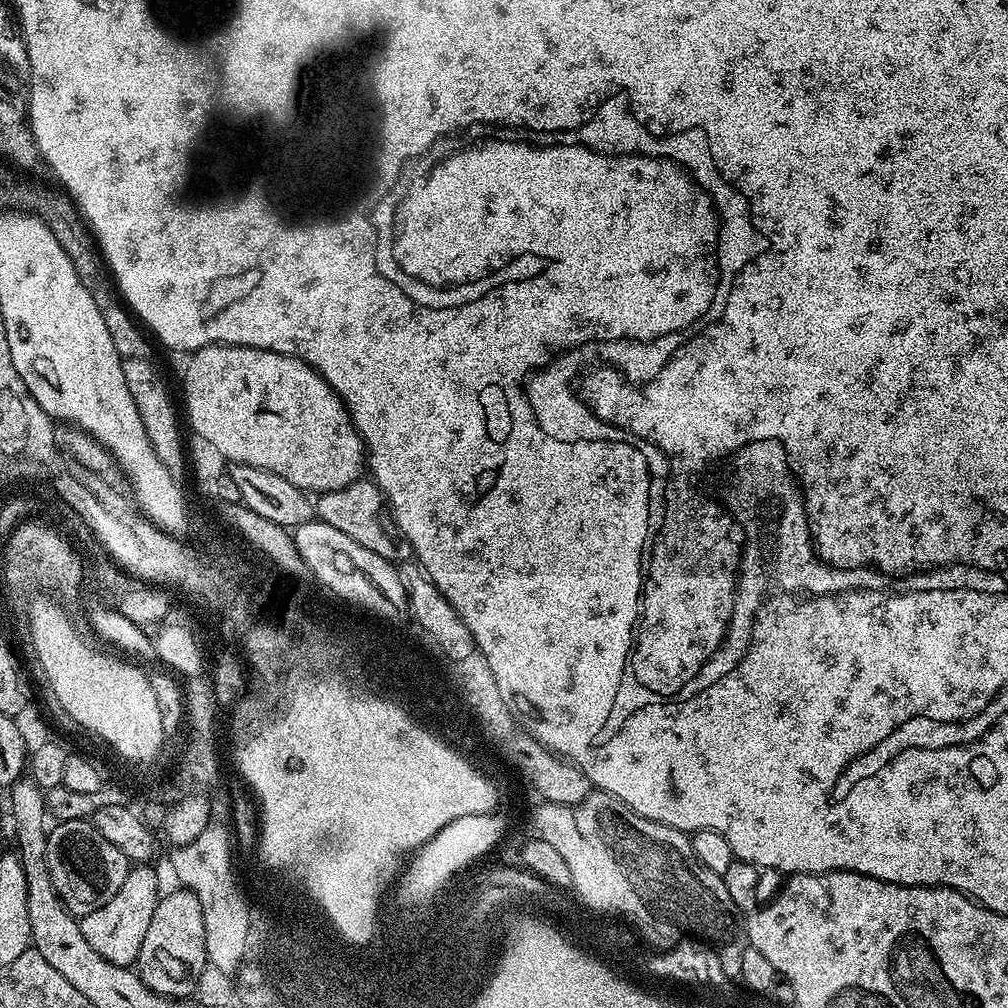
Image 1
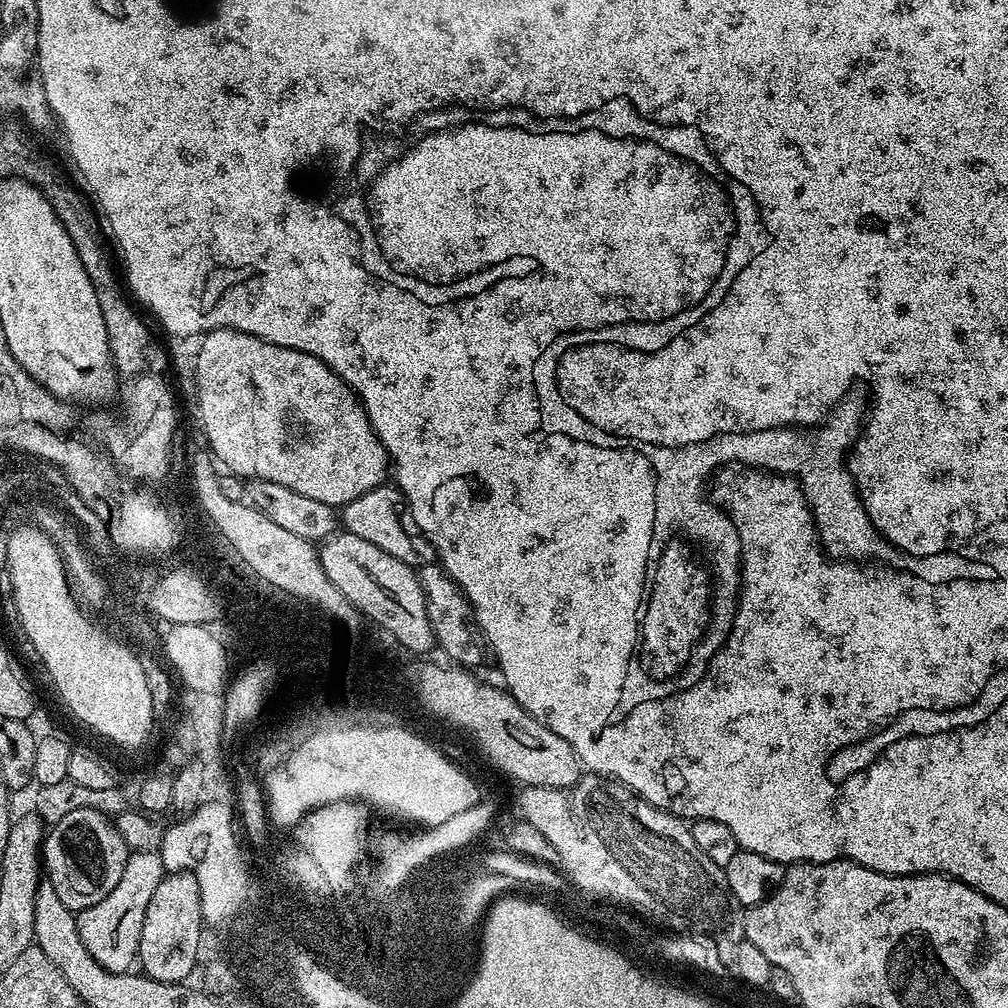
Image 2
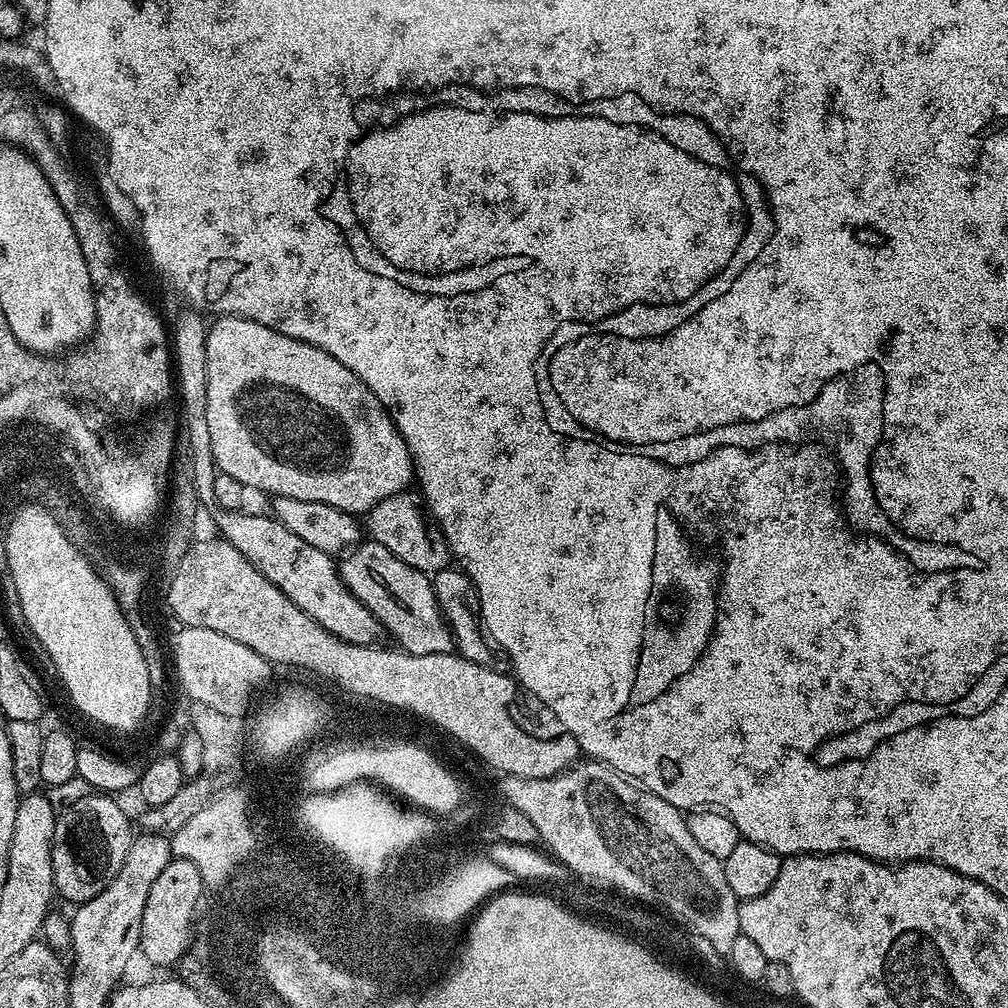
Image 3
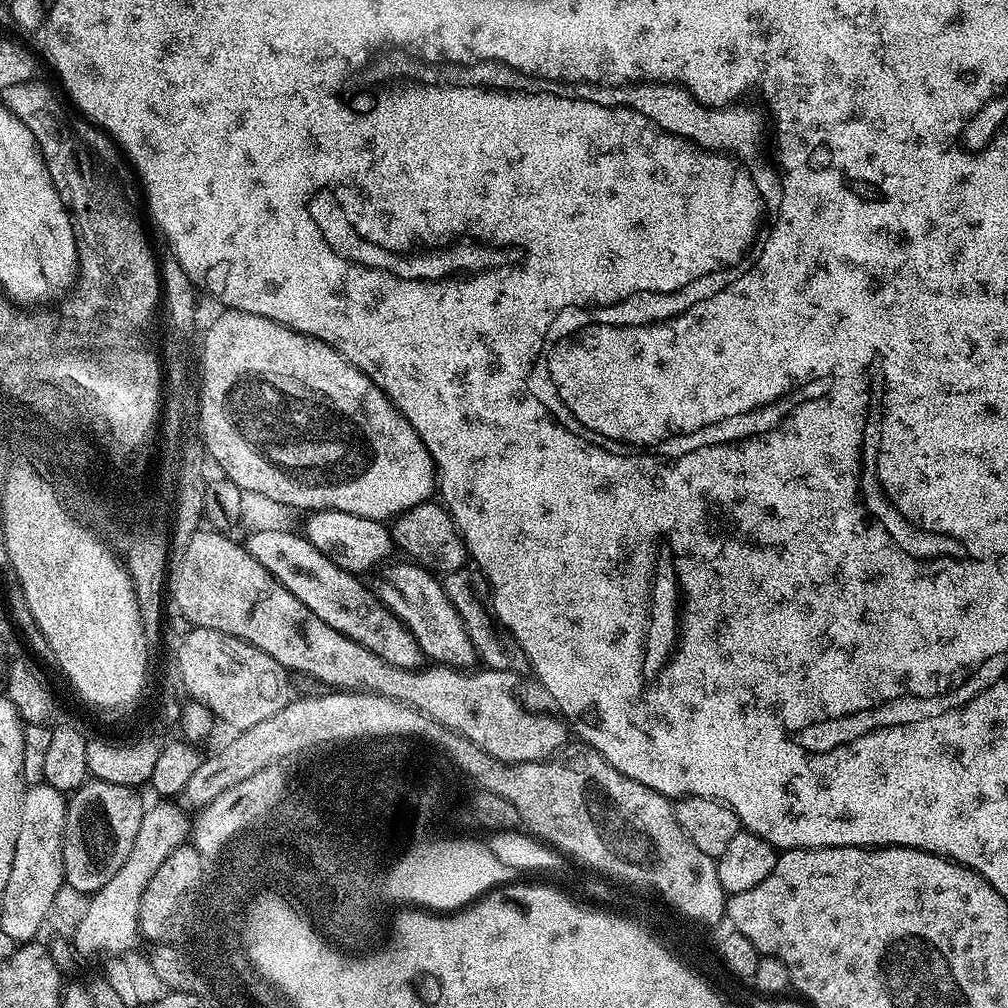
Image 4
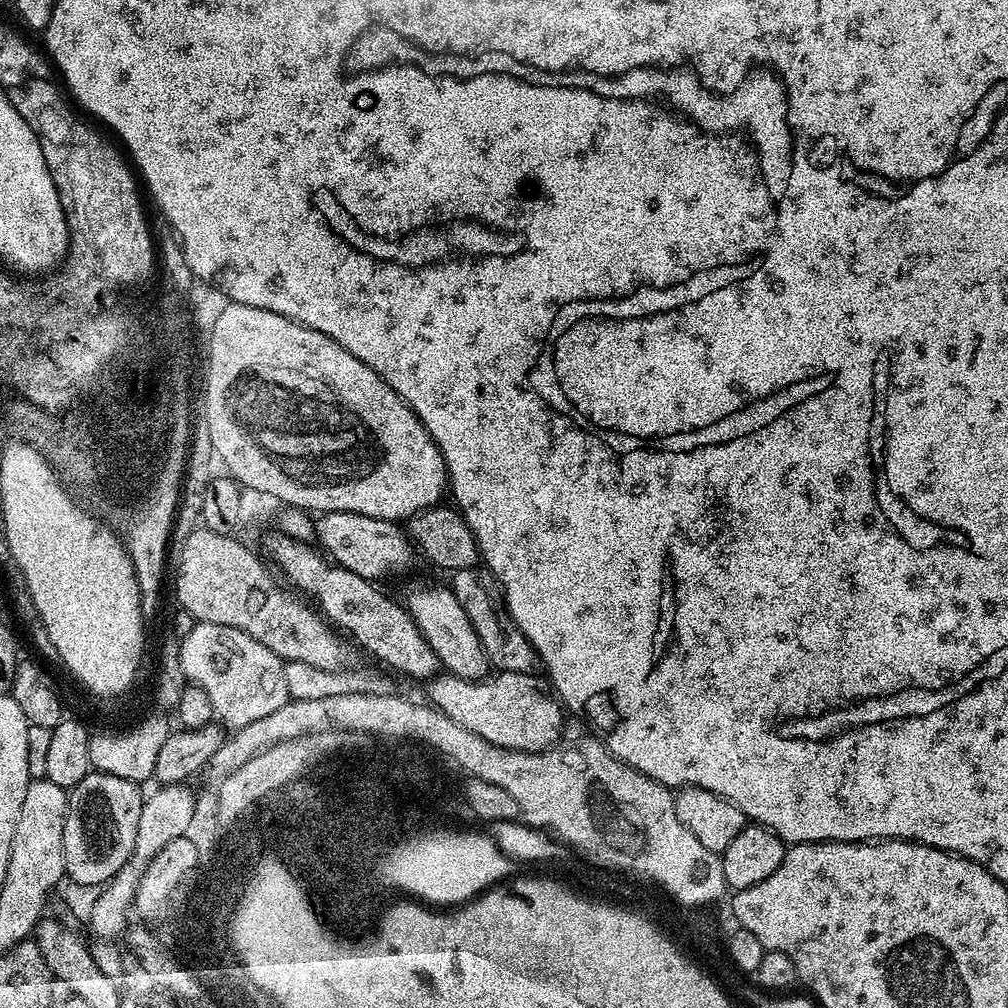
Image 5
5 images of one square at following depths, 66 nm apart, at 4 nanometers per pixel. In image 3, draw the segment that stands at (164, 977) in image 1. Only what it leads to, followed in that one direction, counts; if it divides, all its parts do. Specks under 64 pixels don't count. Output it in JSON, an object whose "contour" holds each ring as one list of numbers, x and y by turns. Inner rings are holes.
{"contour":[[174,858,158,874,150,894,146,894,146,910,142,910,142,930,139,951,160,968,179,965,194,939,192,919,197,919,204,895,204,880,194,862]]}

